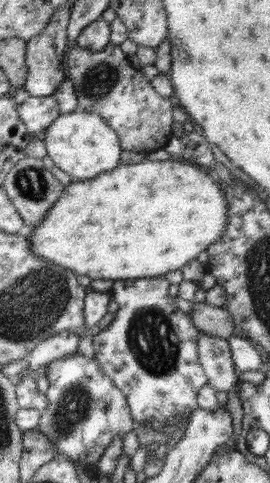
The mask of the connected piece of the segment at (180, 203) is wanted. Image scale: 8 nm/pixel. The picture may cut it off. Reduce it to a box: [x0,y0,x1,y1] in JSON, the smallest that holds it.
[26,158,228,280]

